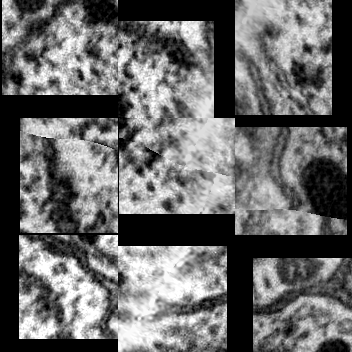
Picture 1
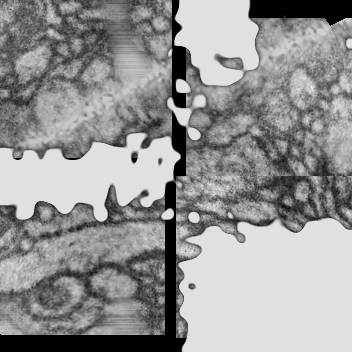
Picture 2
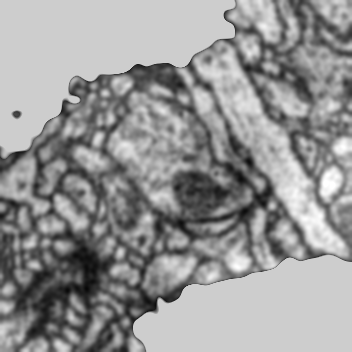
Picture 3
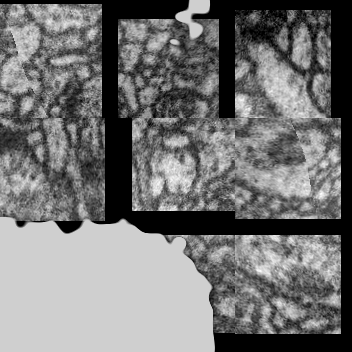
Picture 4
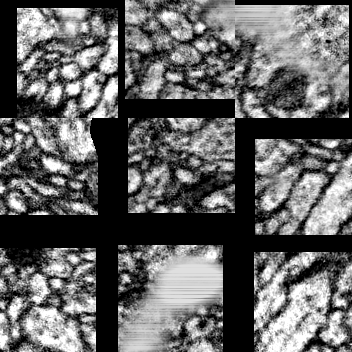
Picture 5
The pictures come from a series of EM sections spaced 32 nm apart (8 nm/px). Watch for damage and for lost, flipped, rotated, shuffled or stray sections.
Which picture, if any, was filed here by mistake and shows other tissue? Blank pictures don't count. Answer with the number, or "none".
1

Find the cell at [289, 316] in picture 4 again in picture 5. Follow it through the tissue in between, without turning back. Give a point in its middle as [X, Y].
[250, 104]

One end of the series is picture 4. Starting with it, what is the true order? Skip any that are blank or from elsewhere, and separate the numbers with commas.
4, 2, 5, 3

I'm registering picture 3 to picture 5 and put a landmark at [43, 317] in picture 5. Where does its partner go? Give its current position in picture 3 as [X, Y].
[152, 284]

